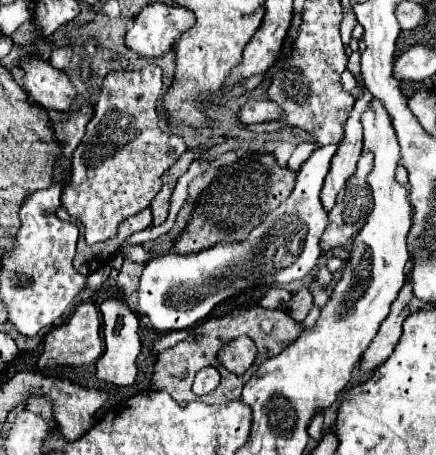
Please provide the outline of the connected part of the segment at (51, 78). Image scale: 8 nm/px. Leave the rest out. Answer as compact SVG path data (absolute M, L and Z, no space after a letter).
M27 55L21 59L21 67L25 71L25 89L37 105L65 113L71 109L77 97L77 89L63 71L51 67L51 63L43 59Z

